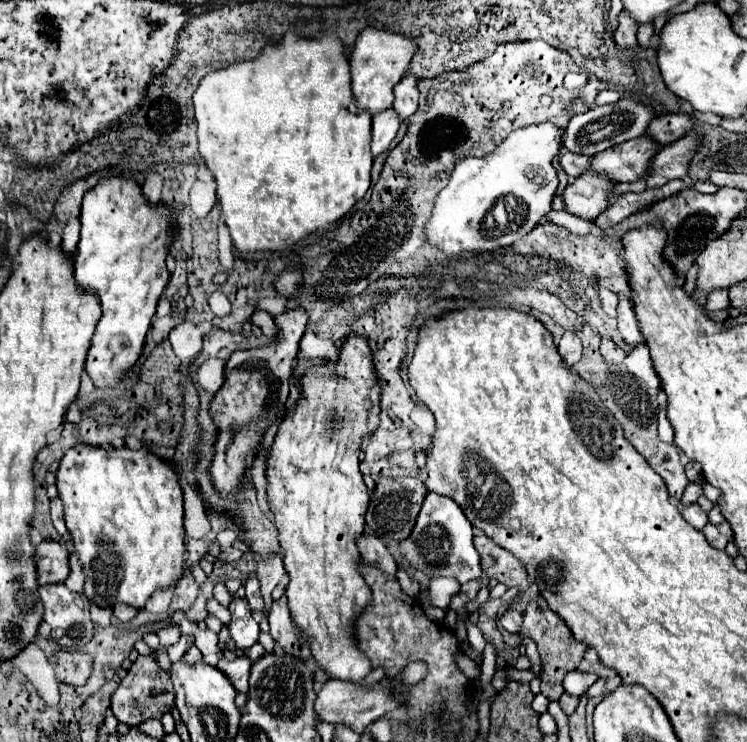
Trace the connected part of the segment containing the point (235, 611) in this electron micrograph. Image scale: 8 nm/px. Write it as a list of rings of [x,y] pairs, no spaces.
[[[232,596],[228,610],[232,614],[228,630],[230,630],[230,636],[236,642],[236,646],[250,648],[252,644],[256,644],[260,628],[258,628],[258,622],[252,616],[248,600],[240,598],[240,596]]]

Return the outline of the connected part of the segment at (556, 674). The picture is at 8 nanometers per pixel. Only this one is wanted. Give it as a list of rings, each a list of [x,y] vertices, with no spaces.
[[[542,596],[532,598],[528,602],[528,608],[524,612],[522,628],[520,628],[520,632],[516,636],[520,640],[524,636],[528,636],[528,638],[532,638],[538,644],[538,652],[540,652],[540,658],[542,658],[542,676],[540,676],[540,680],[542,680],[542,694],[546,694],[550,700],[558,700],[564,694],[562,680],[564,680],[566,672],[574,670],[580,664],[580,660],[582,660],[582,656],[584,656],[588,646],[584,642],[574,640],[570,628],[564,624],[564,620],[556,612],[552,612],[548,608],[548,604],[546,604],[546,600]]]

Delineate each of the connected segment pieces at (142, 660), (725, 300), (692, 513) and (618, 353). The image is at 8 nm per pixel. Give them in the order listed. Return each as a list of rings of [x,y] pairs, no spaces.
[[[138,656],[138,660],[130,666],[128,674],[122,678],[120,686],[112,694],[112,712],[118,722],[128,726],[138,726],[148,718],[160,718],[168,706],[174,702],[174,688],[170,684],[170,674],[158,666],[156,660],[148,656]]]
[[[715,290],[708,296],[705,309],[709,312],[723,310],[729,305],[728,290]]]
[[[692,504],[692,506],[684,508],[682,516],[684,516],[684,518],[686,518],[694,528],[698,528],[698,530],[702,530],[704,524],[708,522],[708,514],[706,514],[698,504]]]
[[[602,340],[600,352],[608,364],[622,364],[626,358],[626,352],[622,348],[618,348],[612,340]]]

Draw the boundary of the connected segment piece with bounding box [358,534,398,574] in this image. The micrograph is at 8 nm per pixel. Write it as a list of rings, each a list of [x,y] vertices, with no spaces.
[[[362,534],[360,540],[358,540],[358,550],[360,550],[360,556],[362,556],[364,564],[376,566],[386,574],[396,574],[398,568],[396,568],[396,562],[394,562],[392,554],[388,552],[388,548],[376,536]]]

